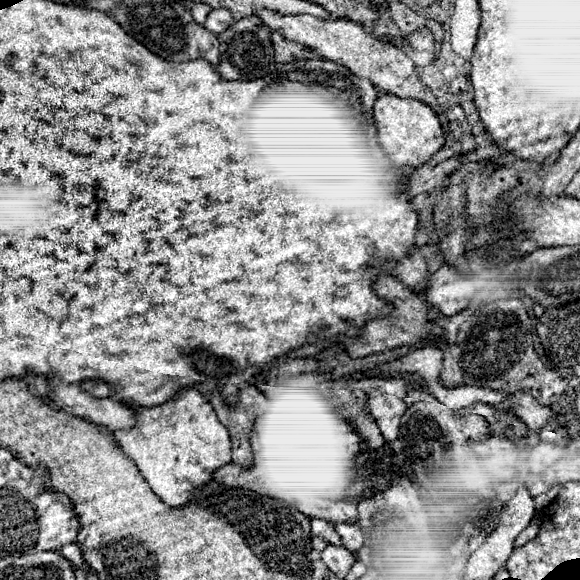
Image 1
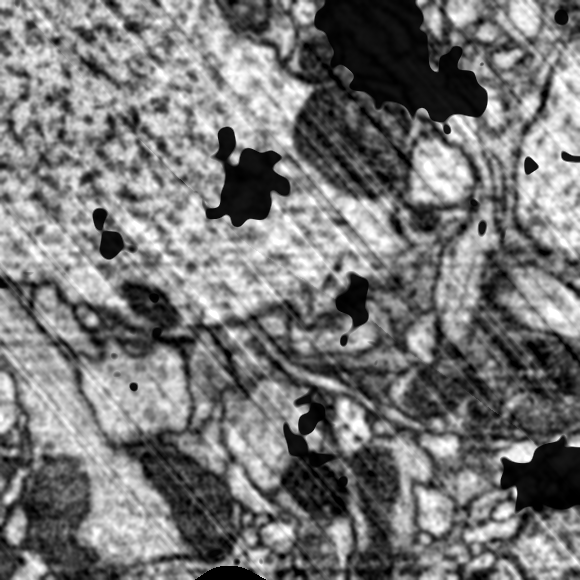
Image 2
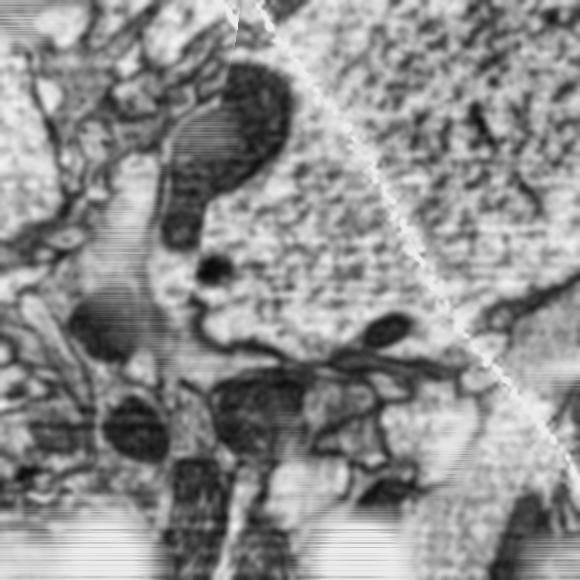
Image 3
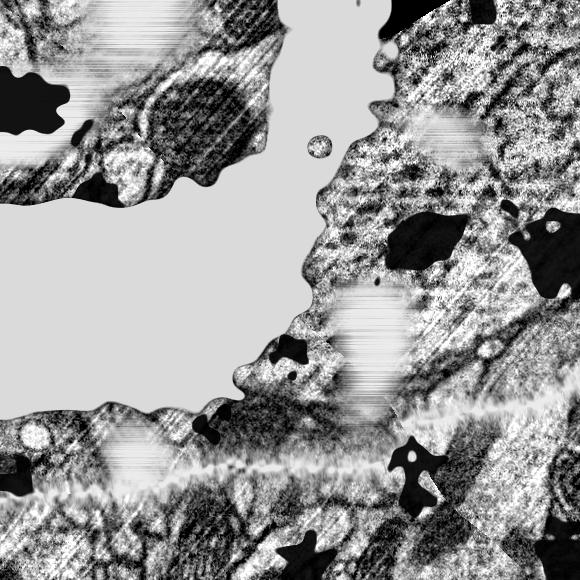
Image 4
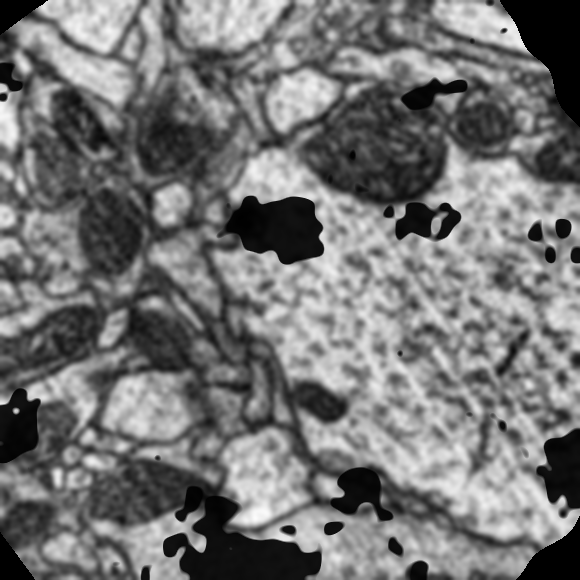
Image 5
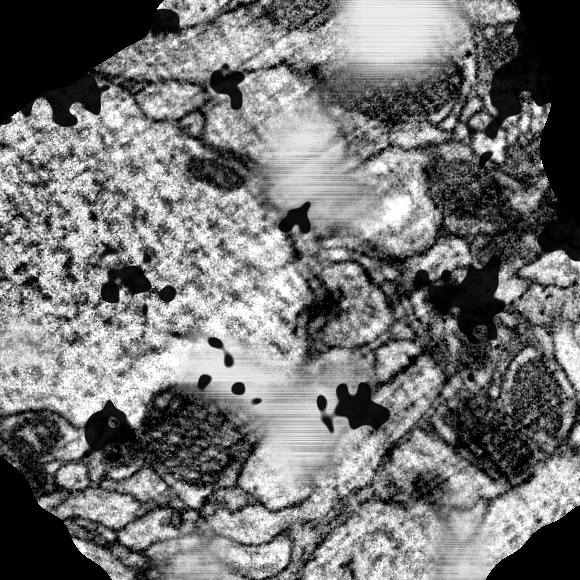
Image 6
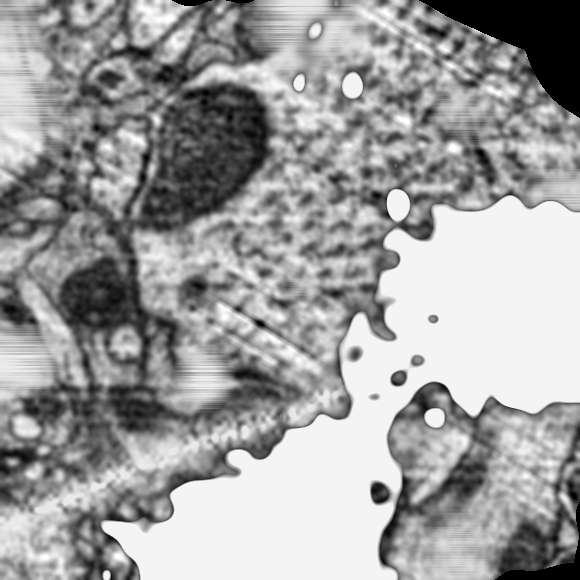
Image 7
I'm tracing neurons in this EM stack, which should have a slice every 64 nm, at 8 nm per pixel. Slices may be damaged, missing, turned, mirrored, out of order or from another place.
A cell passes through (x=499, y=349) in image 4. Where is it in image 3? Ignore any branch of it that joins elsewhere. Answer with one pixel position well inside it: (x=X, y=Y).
(x=502, y=319)

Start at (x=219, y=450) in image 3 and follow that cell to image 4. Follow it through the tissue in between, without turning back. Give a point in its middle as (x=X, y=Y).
(x=241, y=494)

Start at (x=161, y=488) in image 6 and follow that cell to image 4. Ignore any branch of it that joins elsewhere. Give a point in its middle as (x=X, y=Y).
(x=193, y=43)

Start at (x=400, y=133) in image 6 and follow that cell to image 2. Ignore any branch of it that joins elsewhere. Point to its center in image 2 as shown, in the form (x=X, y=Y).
(x=246, y=494)

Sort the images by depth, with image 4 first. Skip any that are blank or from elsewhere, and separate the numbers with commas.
4, 7, 3, 5, 1, 2, 6

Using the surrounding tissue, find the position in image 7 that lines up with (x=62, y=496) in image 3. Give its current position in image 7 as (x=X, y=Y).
(x=52, y=471)

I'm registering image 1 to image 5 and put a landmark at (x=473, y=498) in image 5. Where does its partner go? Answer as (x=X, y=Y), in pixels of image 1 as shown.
(x=0, y=352)

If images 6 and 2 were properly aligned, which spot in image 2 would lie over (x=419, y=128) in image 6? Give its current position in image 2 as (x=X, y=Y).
(x=234, y=483)

